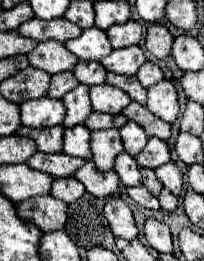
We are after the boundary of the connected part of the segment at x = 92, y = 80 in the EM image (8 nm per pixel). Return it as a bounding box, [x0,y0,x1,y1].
[73,60,107,86]

